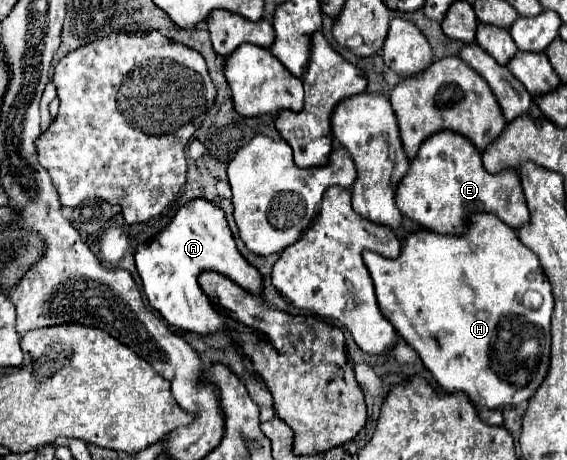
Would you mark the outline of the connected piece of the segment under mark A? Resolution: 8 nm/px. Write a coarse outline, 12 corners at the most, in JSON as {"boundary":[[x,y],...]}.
{"boundary":[[196,198],[134,260],[150,306],[196,334],[250,332],[198,284],[262,294],[226,216]]}

